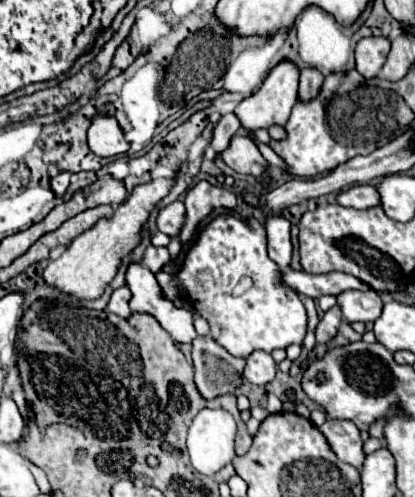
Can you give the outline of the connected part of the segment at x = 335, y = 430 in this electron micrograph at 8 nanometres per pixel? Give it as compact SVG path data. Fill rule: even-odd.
M327 420L323 426L319 426L319 430L325 434L325 438L329 440L331 448L339 460L361 470L363 460L365 460L365 452L363 452L361 434L353 422L349 422L349 420Z

